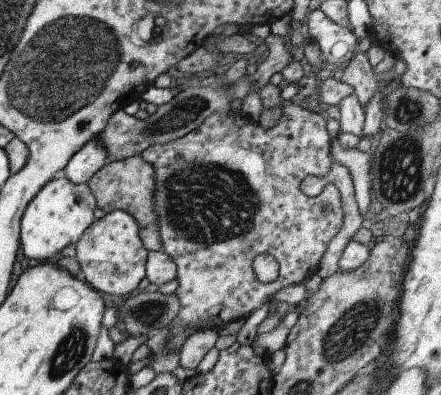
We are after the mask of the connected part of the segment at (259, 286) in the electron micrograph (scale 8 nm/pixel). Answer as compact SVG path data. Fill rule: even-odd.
M292 101L288 102L281 112L279 120L272 128L264 128L259 123L252 123L241 113L226 113L209 115L196 129L189 131L180 139L147 147L139 156L147 161L153 167L155 190L153 193L153 204L157 215L157 230L161 237L162 251L170 257L175 265L175 279L178 287L174 294L178 298L180 309L176 317L168 325L172 329L168 333L169 343L174 349L178 350L181 343L198 328L222 329L226 324L235 319L240 319L250 315L255 309L258 309L262 303L269 301L268 297L275 291L292 285L293 283L303 283L307 277L316 273L318 261L326 245L332 241L332 238L342 225L342 209L340 208L340 194L331 182L328 182L315 197L307 197L300 192L298 185L306 175L316 175L322 178L330 169L332 159L330 157L330 138L326 134L326 121L320 114L309 112L308 110L297 106ZM258 253L270 253L278 263L278 279L274 282L263 283L256 279L252 272L252 259Z

